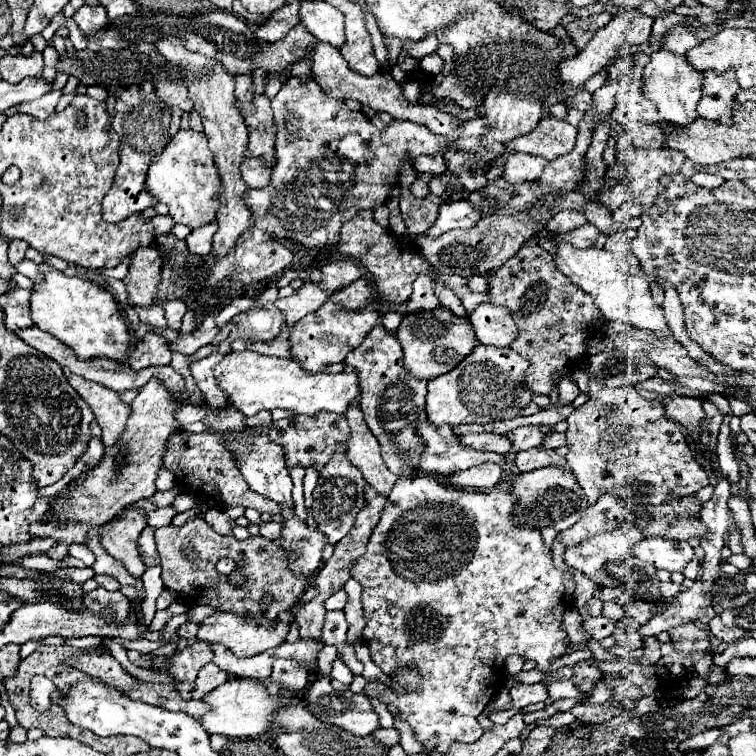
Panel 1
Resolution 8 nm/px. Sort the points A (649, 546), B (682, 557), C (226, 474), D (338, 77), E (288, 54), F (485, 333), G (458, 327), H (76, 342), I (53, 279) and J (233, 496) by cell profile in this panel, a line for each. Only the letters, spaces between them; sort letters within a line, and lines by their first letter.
A B
C J
D
E
F
G
H I

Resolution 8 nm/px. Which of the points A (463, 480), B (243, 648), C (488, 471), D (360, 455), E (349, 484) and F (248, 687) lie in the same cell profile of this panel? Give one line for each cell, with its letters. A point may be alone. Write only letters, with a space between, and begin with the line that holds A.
A C
B
D
E
F

